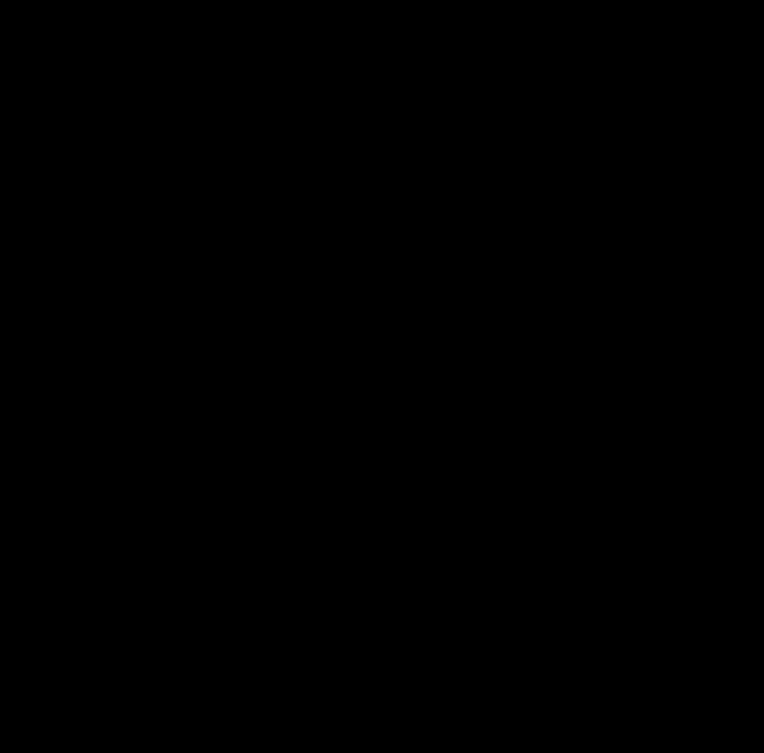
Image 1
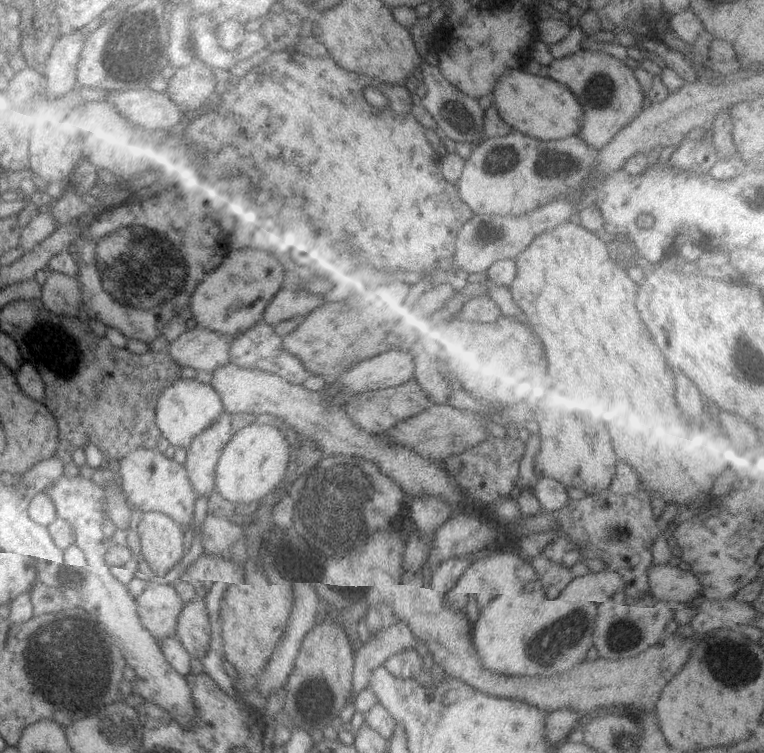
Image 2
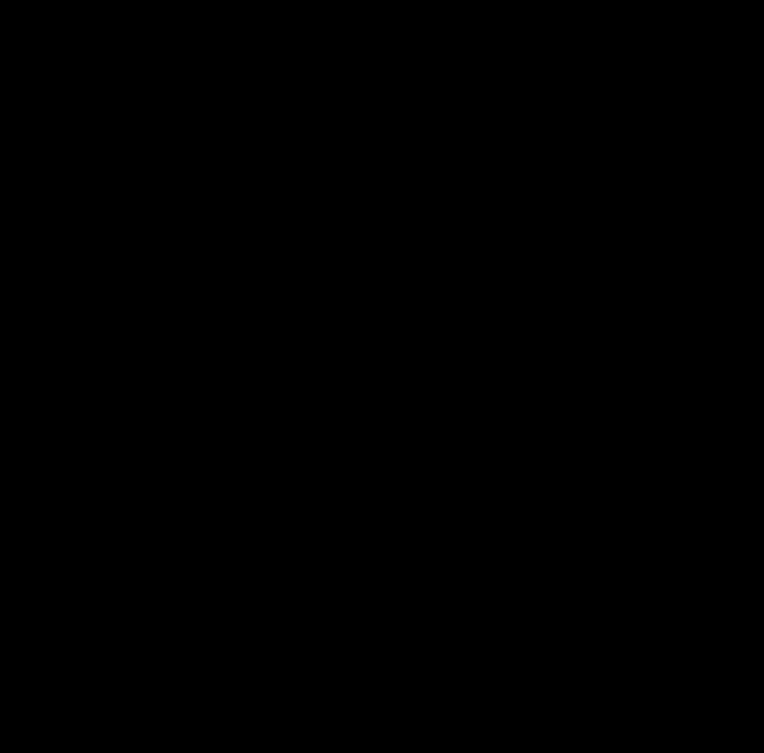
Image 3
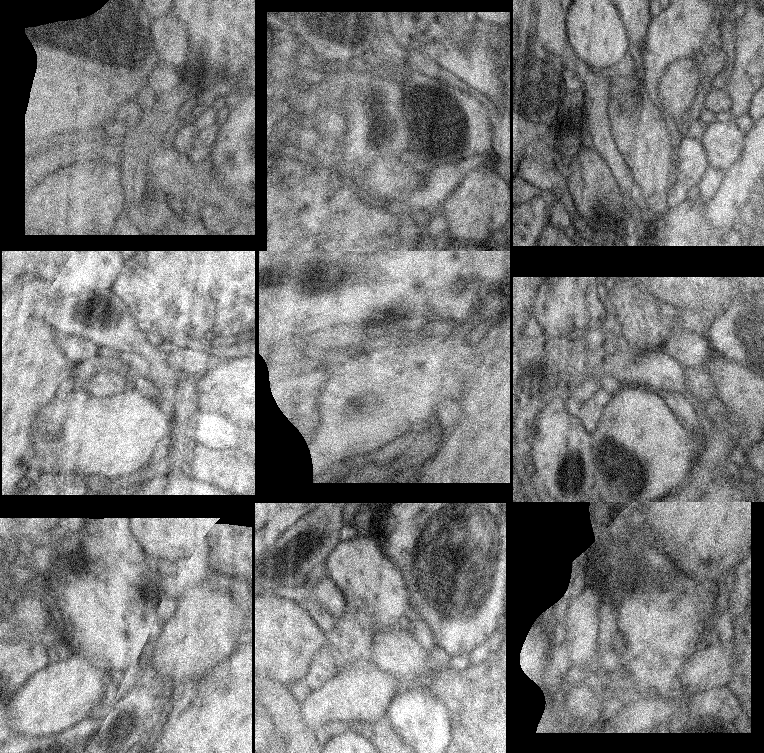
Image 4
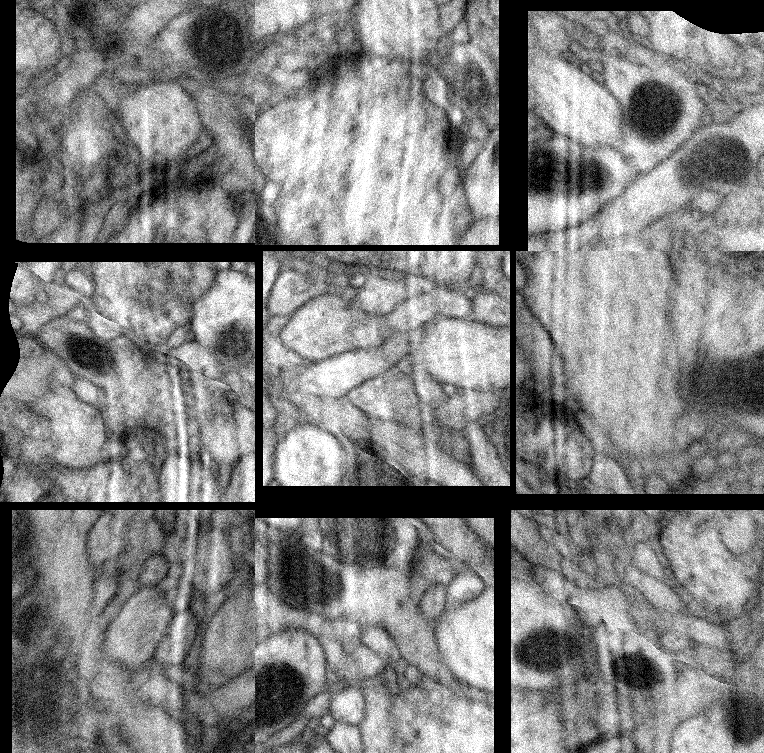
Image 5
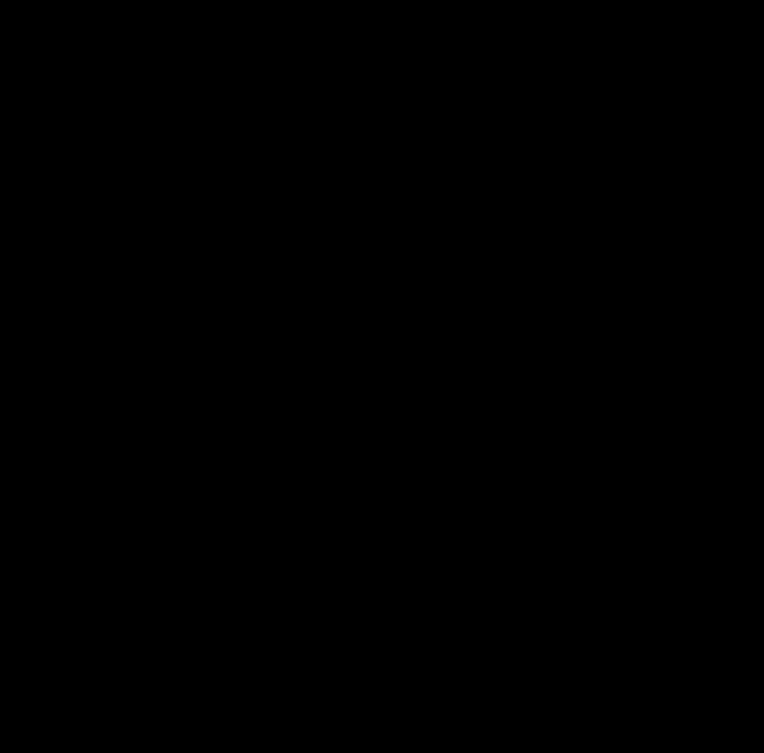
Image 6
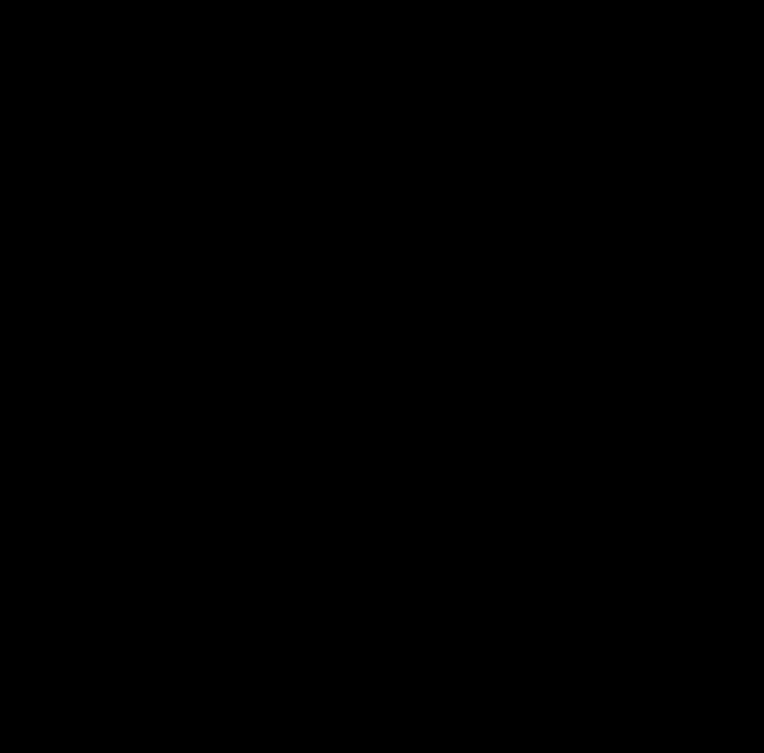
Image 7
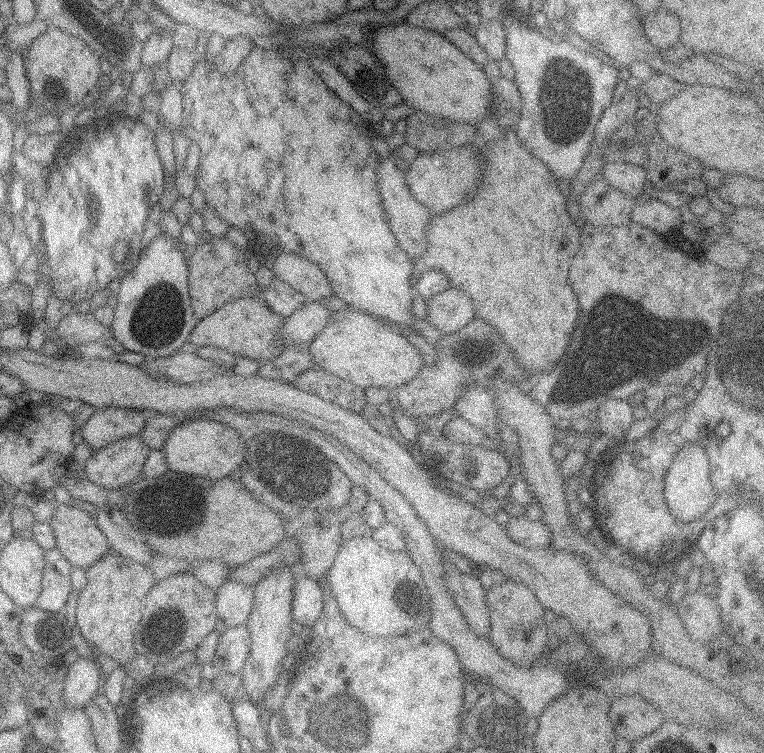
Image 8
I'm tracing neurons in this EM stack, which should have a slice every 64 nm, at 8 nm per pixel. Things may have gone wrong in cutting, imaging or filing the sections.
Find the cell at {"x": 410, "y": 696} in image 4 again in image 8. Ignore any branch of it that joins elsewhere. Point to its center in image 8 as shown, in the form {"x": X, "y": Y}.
{"x": 107, "y": 425}

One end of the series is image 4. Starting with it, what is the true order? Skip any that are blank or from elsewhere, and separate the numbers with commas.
4, 2, 5, 8

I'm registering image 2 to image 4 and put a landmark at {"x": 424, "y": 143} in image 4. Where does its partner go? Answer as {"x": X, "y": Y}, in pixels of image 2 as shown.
{"x": 148, "y": 65}

